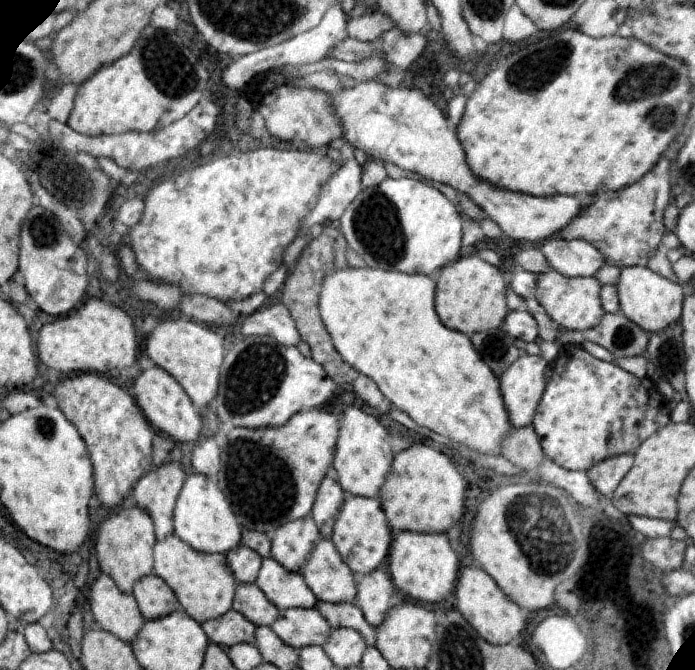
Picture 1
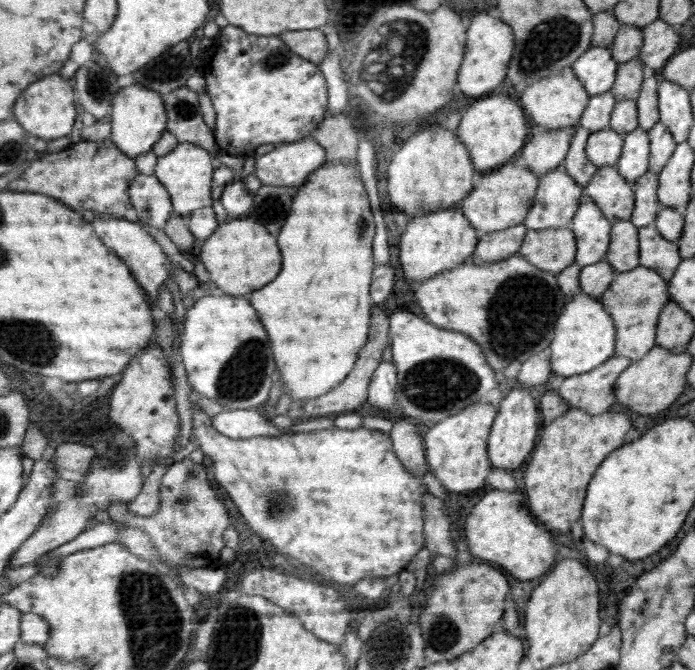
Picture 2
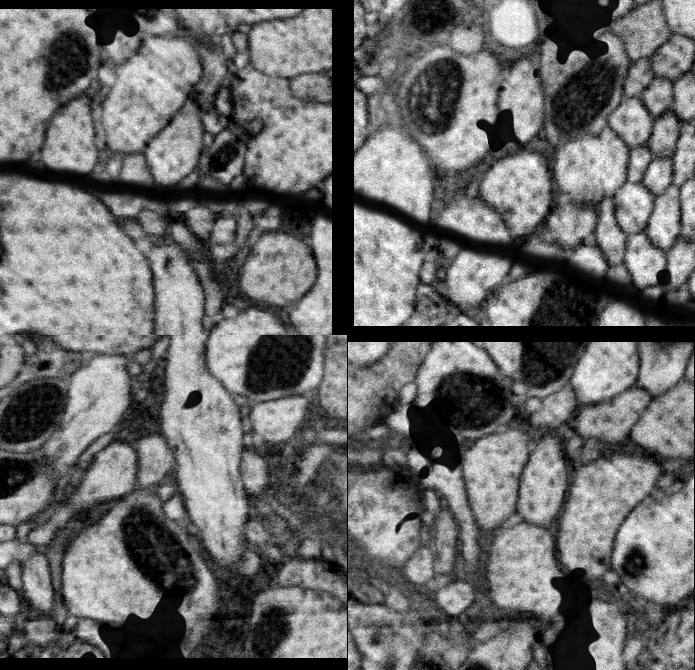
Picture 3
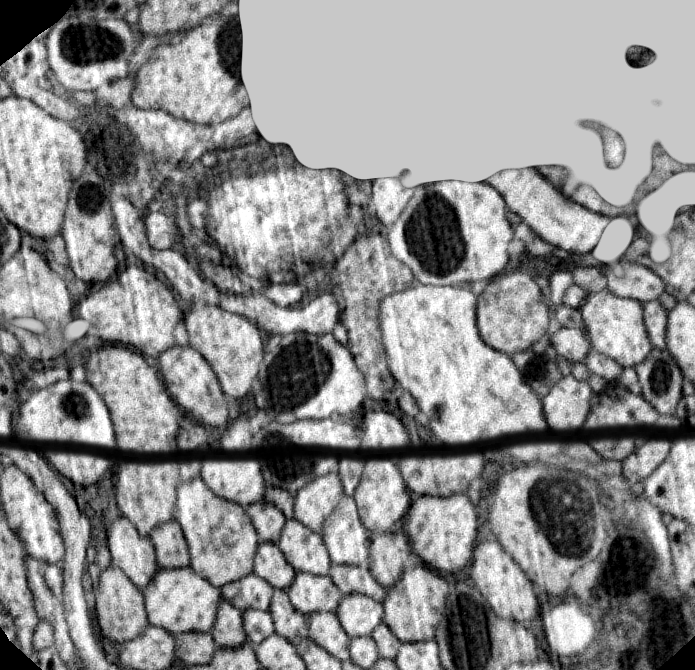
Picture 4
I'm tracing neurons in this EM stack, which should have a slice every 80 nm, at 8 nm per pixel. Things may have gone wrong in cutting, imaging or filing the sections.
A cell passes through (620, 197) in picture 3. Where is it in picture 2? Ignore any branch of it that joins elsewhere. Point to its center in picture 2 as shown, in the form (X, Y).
(604, 147)

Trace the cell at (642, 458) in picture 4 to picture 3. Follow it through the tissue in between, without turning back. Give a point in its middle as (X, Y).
(309, 88)

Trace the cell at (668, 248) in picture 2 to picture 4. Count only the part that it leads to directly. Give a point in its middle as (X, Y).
(252, 592)

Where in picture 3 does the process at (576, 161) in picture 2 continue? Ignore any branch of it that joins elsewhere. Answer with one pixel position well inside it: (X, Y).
(612, 240)

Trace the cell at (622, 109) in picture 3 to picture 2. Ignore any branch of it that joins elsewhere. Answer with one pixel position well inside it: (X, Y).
(597, 68)

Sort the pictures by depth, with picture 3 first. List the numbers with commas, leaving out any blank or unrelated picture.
3, 4, 1, 2

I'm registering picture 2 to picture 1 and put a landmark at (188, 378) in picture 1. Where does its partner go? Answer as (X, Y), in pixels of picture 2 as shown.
(476, 438)

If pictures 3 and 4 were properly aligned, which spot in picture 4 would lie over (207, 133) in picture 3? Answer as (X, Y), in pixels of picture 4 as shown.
(686, 391)

